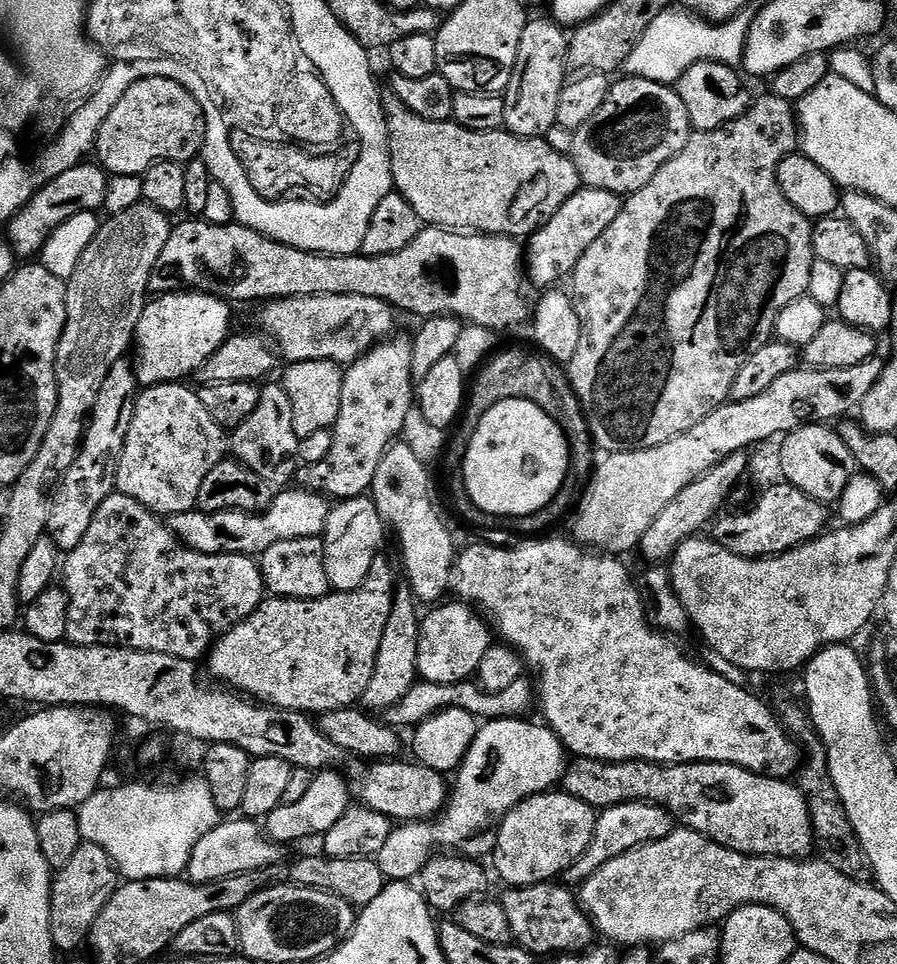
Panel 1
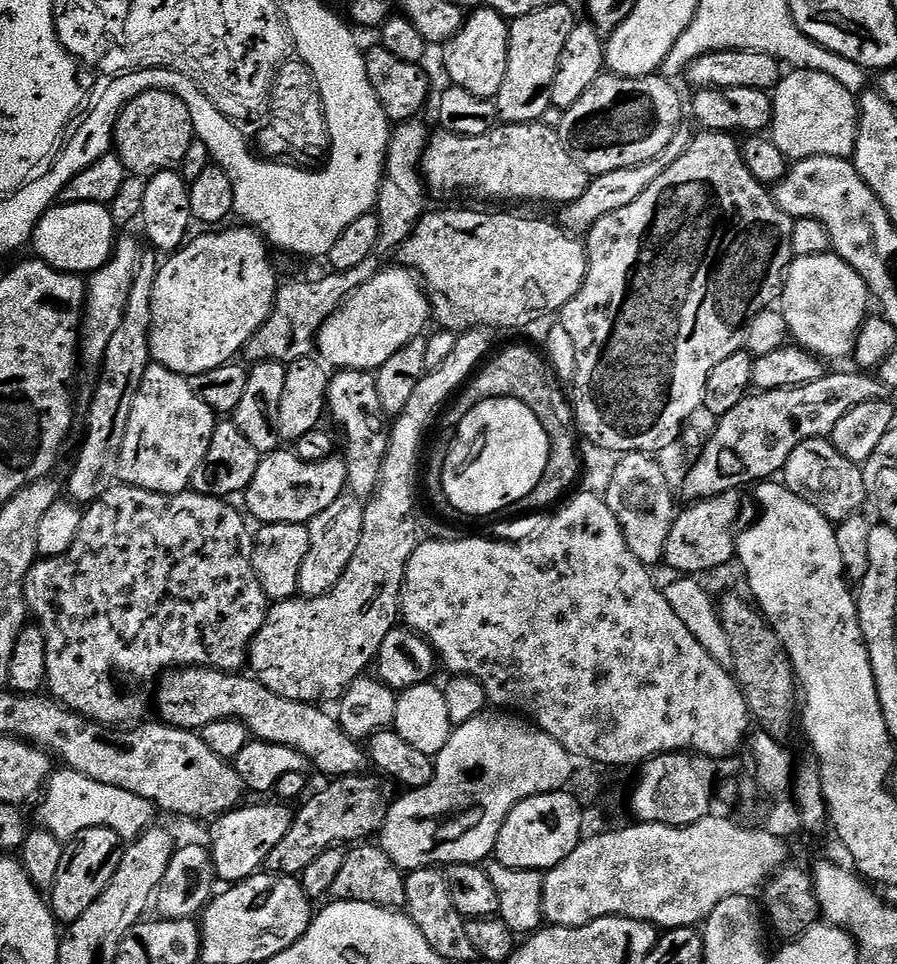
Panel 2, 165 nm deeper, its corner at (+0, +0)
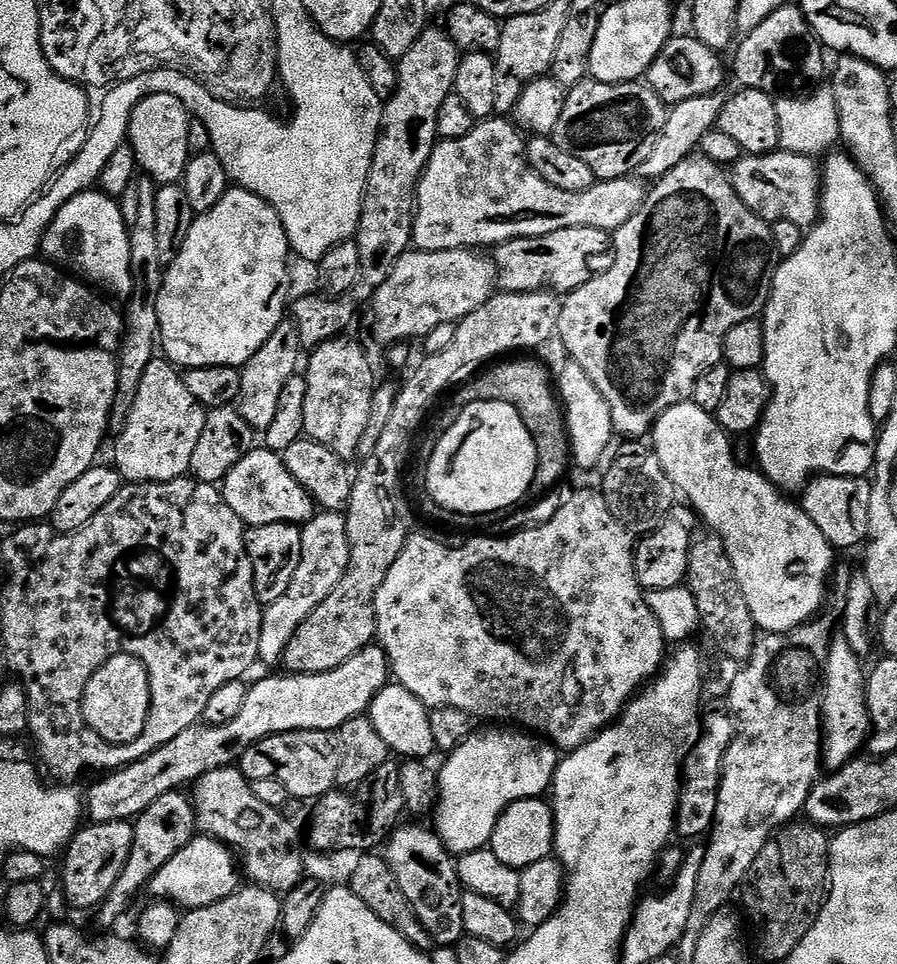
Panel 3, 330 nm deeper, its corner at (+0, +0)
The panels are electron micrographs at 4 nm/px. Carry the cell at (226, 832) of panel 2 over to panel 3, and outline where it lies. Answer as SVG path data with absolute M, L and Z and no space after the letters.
M197 834L192 837L191 842L182 846L182 850L178 850L178 854L174 854L174 858L170 858L170 862L166 862L166 866L162 866L162 870L158 870L158 874L154 874L147 891L153 892L157 901L171 901L181 909L191 910L222 902L222 898L231 896L241 884L238 860L232 849L213 836Z

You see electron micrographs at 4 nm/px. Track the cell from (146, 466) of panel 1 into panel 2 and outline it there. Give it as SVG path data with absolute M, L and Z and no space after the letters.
M155 362L149 364L146 374L142 378L142 386L134 398L134 406L130 406L130 422L126 426L126 438L122 442L122 454L120 455L119 479L135 488L150 490L158 494L178 494L189 491L194 478L194 470L198 470L198 466L202 466L202 458L206 458L206 450L210 450L210 438L214 438L217 423L217 413L212 412L210 406L206 406L206 402L202 402L202 398L198 398L198 394L194 394L194 390L190 390L190 382L187 376L180 376L177 372L166 370L162 365Z

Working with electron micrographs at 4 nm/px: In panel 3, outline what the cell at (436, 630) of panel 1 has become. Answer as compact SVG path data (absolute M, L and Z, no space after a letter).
M379 646L363 648L354 658L329 672L283 675L268 676L256 685L253 683L238 718L230 718L225 724L201 722L190 730L182 730L178 738L166 742L149 756L97 779L100 781L86 792L87 819L93 824L135 821L162 794L183 789L183 784L195 785L210 770L233 767L250 746L267 736L302 730L335 733L350 718L365 715L376 695L390 683L388 655Z

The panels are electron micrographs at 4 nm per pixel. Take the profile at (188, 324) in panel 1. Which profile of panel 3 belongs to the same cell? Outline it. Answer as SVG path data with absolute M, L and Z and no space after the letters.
M235 186L229 187L222 202L218 202L218 206L214 206L208 212L199 213L196 221L190 226L190 234L186 234L186 242L182 242L178 254L172 259L172 263L167 265L162 290L158 294L158 326L160 327L158 344L168 363L180 370L206 366L230 366L243 369L244 364L250 362L250 358L254 358L258 350L262 350L266 338L270 338L270 334L274 334L276 327L286 318L284 307L287 304L289 307L290 304L290 296L288 300L288 256L290 257L290 249L286 230L282 226L282 218L278 218L276 211L262 198L258 198L258 194L250 190Z

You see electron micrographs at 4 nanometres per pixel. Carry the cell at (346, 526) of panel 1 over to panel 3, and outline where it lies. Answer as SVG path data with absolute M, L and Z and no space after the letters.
M317 511L316 515L302 528L302 562L298 562L298 570L294 570L294 579L290 582L290 590L278 598L278 602L264 608L262 618L262 638L258 638L259 663L279 665L284 658L286 646L290 646L290 638L306 622L306 618L336 589L338 582L348 569L350 562L350 538L346 530L347 515L344 512Z

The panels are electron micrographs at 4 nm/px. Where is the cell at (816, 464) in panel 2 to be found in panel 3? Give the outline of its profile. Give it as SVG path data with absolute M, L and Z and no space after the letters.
M821 476L808 481L802 489L802 507L805 514L826 534L833 549L859 549L868 539L870 530L870 486L871 479L863 476Z

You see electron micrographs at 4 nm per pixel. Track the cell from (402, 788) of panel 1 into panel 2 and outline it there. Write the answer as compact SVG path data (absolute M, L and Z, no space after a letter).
M195 666L163 673L155 685L159 719L171 728L185 728L187 732L210 726L210 722L237 720L248 727L255 739L298 750L298 754L302 754L311 767L313 764L322 775L328 776L324 778L354 776L365 771L365 749L348 737L333 713L331 716L328 710L315 704L282 698L271 692L258 678L244 675Z

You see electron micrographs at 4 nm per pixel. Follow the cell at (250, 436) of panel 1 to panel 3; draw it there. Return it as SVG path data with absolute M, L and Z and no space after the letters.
M285 318L276 327L274 334L266 338L262 350L246 362L241 371L242 390L238 401L238 411L249 426L254 430L263 430L274 422L274 413L278 410L278 398L282 398L282 389L286 387L286 382L297 375L296 363L300 360L302 349L300 347L300 335L295 323L291 319Z

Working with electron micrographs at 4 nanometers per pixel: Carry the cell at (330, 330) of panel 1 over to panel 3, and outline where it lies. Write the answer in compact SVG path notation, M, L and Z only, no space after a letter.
M459 248L458 250L446 250L445 252L417 252L415 250L409 250L404 253L402 258L398 258L398 262L395 266L392 267L392 273L390 274L390 278L386 278L386 282L382 282L382 286L376 292L376 295L372 297L370 301L370 307L372 307L372 332L376 335L376 340L380 344L388 344L387 346L396 346L401 342L408 342L404 340L416 340L419 341L426 334L430 334L430 330L434 330L434 326L442 326L443 324L456 324L459 321L465 320L474 310L478 310L478 306L482 306L489 298L494 294L494 289L497 287L496 283L496 266L492 263L491 259L487 255L481 254L476 250L469 250L466 248Z

